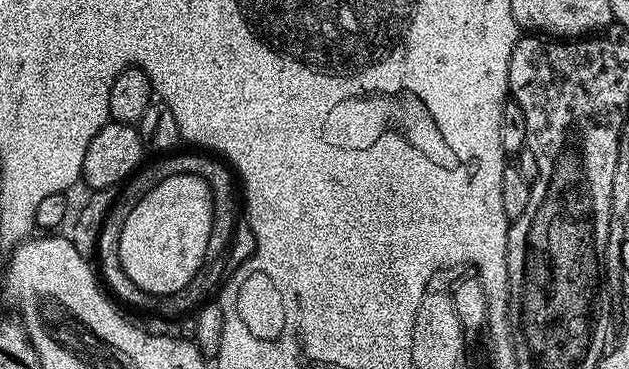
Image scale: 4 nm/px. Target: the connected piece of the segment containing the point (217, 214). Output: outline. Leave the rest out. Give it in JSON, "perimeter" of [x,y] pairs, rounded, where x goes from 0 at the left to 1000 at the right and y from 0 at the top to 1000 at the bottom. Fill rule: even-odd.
{"perimeter":[[[332,415],[281,417],[264,417],[261,425],[251,428],[256,431],[251,442],[243,442],[238,453],[235,447],[226,450],[205,477],[197,504],[184,520],[180,564],[170,577],[170,599],[164,599],[164,621],[157,631],[153,699],[161,702],[161,724],[157,713],[159,753],[164,759],[172,797],[188,824],[197,827],[200,821],[202,829],[213,832],[218,843],[240,840],[246,810],[245,802],[235,799],[227,783],[221,783],[221,772],[215,772],[215,762],[208,762],[208,751],[202,751],[202,740],[196,740],[196,718],[189,707],[189,631],[196,631],[196,599],[202,599],[208,566],[215,556],[221,556],[221,545],[227,545],[227,534],[234,534],[234,523],[240,523],[240,512],[246,501],[253,501],[253,491],[280,474],[308,474],[323,491],[329,491],[329,501],[339,526],[339,588],[348,607],[348,621],[340,623],[339,637],[332,645],[334,683],[343,686],[343,680],[355,678],[362,664],[364,645],[370,637],[370,602],[377,593],[377,561],[380,572],[380,528],[378,520],[377,528],[370,520],[370,496],[374,507],[372,466],[350,428]]]}

